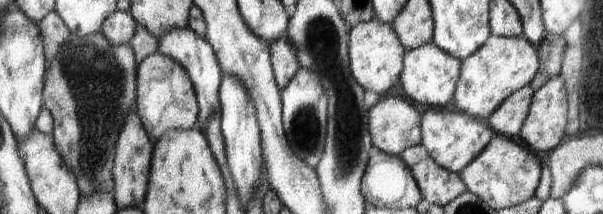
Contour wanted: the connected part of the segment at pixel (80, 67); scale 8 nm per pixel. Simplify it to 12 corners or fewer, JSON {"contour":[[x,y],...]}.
{"contour":[[102,31],[47,71],[51,136],[87,198],[113,192],[139,60]]}

